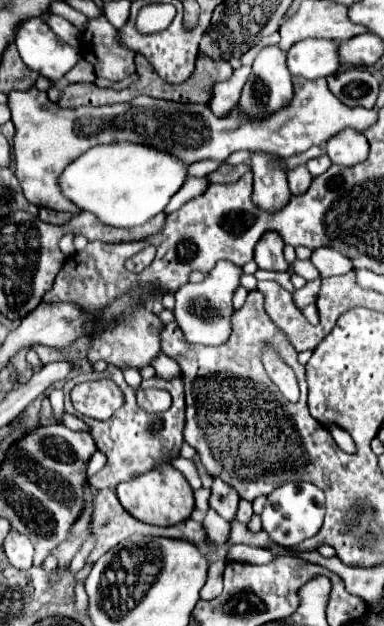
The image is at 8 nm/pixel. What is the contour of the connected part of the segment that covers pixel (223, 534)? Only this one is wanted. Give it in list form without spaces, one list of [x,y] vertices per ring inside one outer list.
[[[213,508],[207,512],[205,520],[203,520],[203,526],[207,530],[207,536],[215,542],[215,544],[221,544],[227,540],[229,536],[229,522],[223,520]]]

